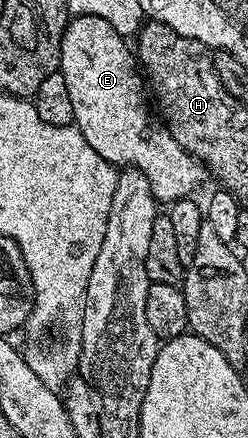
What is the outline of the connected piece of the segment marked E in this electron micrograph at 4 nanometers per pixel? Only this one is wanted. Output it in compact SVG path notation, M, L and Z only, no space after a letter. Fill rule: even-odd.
M71 16L67 22L67 28L63 32L61 38L61 58L59 59L59 72L65 78L65 86L69 86L69 99L73 102L73 118L75 119L74 127L79 129L81 135L85 138L85 142L89 142L89 146L93 146L93 150L97 150L97 154L101 154L101 158L105 158L105 162L116 166L126 166L128 169L143 172L145 178L149 182L151 192L154 194L156 201L174 202L192 195L195 184L199 184L205 177L205 172L202 167L197 166L197 161L194 156L188 156L187 151L170 138L162 138L163 140L150 140L147 137L147 104L143 101L143 92L145 96L145 80L141 75L141 69L137 63L136 53L131 48L128 41L121 34L117 34L117 30L113 26L109 26L109 22L105 22L105 18L97 18L96 16Z

